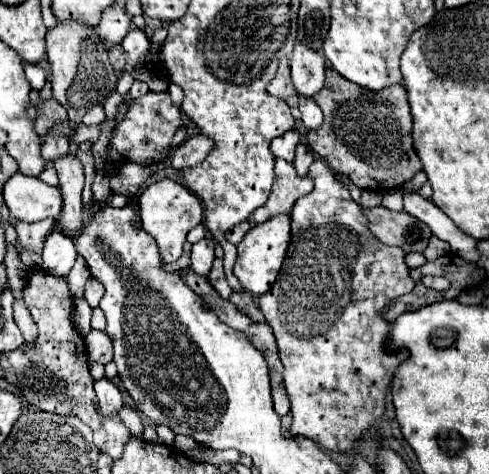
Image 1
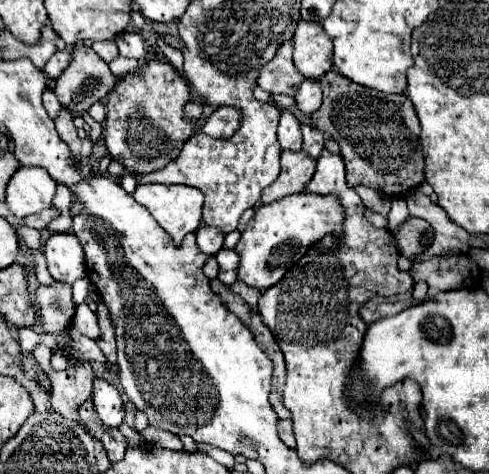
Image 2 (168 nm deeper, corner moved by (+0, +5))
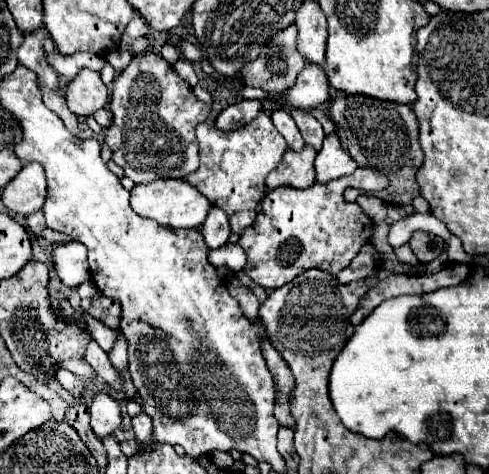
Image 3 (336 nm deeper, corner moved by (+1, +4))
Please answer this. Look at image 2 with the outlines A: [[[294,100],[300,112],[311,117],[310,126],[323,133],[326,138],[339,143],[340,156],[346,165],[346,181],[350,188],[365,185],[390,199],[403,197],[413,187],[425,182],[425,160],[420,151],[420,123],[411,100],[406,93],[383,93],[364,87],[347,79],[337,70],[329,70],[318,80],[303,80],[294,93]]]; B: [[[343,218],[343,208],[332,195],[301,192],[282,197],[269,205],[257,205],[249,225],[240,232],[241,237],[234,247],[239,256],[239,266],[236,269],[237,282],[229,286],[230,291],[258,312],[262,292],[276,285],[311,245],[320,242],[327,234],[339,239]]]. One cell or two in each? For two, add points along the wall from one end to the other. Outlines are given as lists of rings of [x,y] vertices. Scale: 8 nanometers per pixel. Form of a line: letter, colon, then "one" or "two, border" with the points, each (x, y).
A: two, border (318, 79), (318, 85), (321, 90), (321, 103), (310, 116)
B: two, border (237, 280), (253, 286), (261, 292)

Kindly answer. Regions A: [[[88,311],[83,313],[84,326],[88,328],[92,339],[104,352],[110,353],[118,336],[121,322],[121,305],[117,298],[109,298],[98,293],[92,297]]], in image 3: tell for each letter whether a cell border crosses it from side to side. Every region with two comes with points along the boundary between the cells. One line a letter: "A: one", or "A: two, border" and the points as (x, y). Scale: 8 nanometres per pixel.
A: two, border (86, 312), (109, 327), (118, 329)

